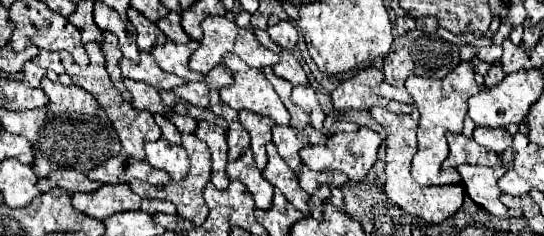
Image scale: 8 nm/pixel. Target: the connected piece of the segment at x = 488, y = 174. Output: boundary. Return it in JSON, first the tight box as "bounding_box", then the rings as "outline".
{"bounding_box":[457,165,523,219],"outline":[[[459,165],[457,167],[467,195],[485,211],[489,211],[495,217],[507,219],[507,217],[523,217],[521,209],[507,209],[501,201],[501,189],[497,181],[503,177],[503,167],[479,167],[479,165]]]}

